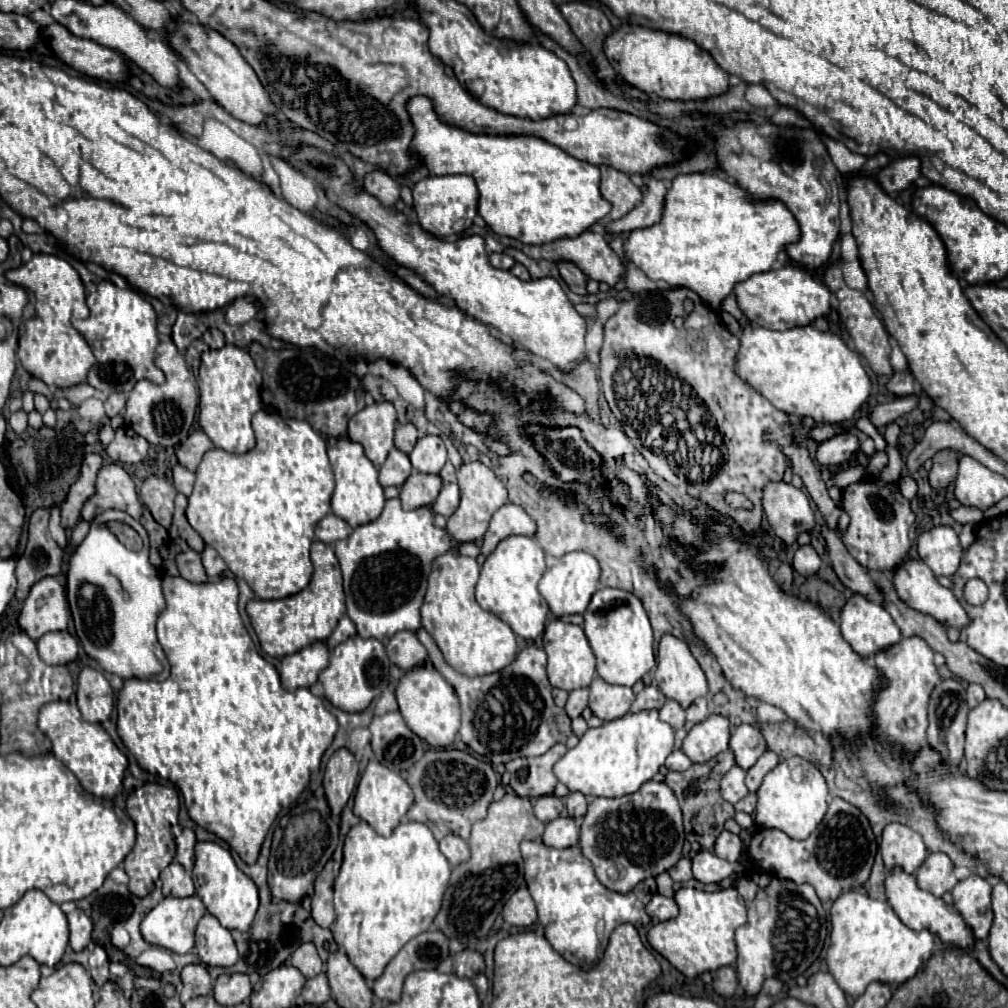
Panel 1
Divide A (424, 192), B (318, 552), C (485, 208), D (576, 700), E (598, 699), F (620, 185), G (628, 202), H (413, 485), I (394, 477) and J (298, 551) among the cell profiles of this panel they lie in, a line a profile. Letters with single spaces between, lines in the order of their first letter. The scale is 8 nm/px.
A
B
C
D
E
F G
H
I
J

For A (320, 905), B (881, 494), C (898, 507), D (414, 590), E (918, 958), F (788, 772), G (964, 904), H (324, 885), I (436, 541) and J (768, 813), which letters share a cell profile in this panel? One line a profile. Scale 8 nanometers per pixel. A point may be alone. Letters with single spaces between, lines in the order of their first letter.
A H
B C
D I
E
F J
G

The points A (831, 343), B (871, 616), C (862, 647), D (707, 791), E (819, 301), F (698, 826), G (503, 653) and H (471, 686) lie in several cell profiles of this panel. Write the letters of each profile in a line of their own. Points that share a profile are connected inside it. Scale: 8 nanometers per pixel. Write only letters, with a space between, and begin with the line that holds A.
A
B C
D F
E
G
H

